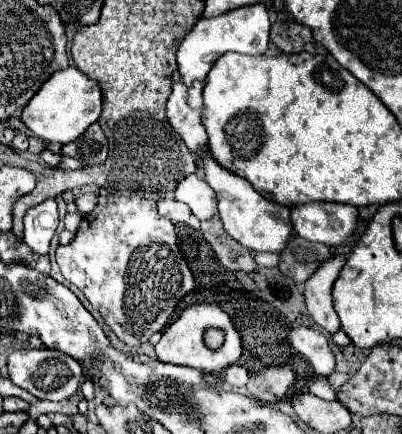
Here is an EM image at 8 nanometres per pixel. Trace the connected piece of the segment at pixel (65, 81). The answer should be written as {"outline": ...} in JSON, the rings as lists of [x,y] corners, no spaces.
{"outline":[[[68,66],[66,70],[58,70],[50,80],[32,96],[28,106],[22,110],[22,124],[42,142],[52,144],[68,144],[84,134],[84,130],[98,120],[102,110],[102,92],[100,86],[82,74],[76,66]]]}

